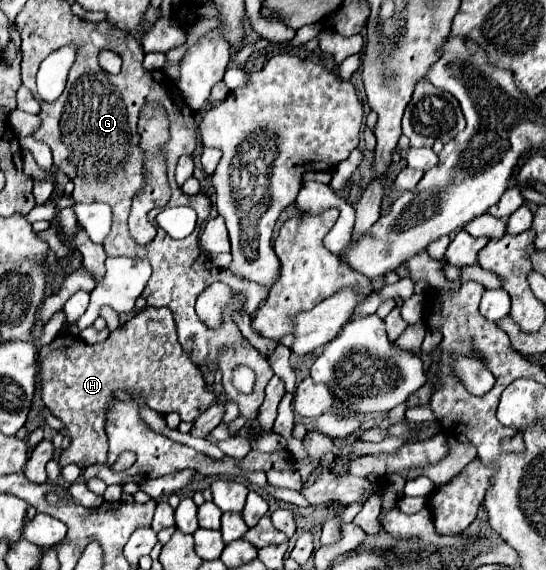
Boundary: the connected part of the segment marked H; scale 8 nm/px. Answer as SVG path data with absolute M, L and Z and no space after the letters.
M148 306L146 310L138 312L132 320L128 320L124 326L116 328L112 336L108 336L108 342L102 344L86 344L80 336L70 336L70 334L58 334L48 346L40 348L38 354L40 362L40 386L42 386L42 400L46 408L64 422L66 434L70 434L72 444L60 454L60 464L78 464L80 468L86 468L90 464L104 464L108 446L106 446L106 414L110 400L116 396L116 392L128 392L136 394L146 400L146 404L160 412L166 414L166 424L170 428L180 424L180 416L186 422L192 422L196 416L200 416L212 402L214 402L214 392L206 386L200 368L196 368L188 356L184 354L182 346L178 344L176 336L176 324L174 316L168 308L152 308Z

